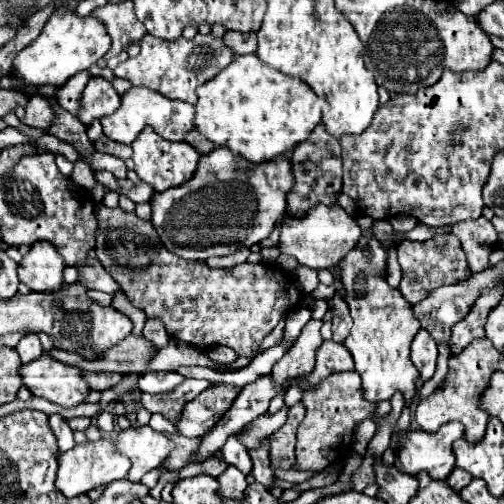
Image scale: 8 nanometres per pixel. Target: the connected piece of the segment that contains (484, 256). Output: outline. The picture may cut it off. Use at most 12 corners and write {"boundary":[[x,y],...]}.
{"boundary":[[485,216],[449,226],[471,274],[489,268],[497,232]]}

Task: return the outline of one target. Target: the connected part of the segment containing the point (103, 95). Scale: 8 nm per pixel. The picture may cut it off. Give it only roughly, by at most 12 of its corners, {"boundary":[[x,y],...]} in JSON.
{"boundary":[[95,76],[83,90],[77,118],[87,126],[113,114],[121,96]]}

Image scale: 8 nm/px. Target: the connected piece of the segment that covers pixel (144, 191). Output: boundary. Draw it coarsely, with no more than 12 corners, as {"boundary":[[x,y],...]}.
{"boundary":[[119,180],[121,194],[135,204],[149,202],[153,190],[145,182]]}

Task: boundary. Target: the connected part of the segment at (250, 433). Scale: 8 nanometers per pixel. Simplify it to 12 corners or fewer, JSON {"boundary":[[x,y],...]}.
{"boundary":[[287,406],[275,414],[263,414],[247,432],[239,434],[241,442],[257,446],[259,438],[271,436],[283,426]]}

